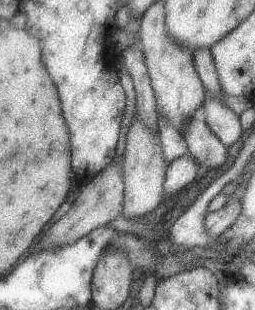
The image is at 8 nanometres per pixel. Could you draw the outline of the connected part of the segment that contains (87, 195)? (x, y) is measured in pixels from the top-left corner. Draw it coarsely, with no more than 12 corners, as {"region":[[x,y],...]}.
{"region":[[122,159],[83,181],[39,251],[72,245],[122,214]]}

